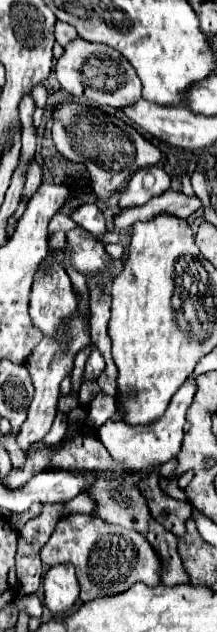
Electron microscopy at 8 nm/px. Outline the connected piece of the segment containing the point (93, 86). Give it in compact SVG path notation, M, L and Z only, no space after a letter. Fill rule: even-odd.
M75 38L65 46L63 56L55 64L55 76L63 90L67 90L75 100L91 102L99 106L111 106L111 108L127 108L133 106L141 98L141 80L137 78L133 66L123 58L117 50L105 46L105 44L91 44L83 38ZM95 58L101 62L99 68L89 66L89 60Z

